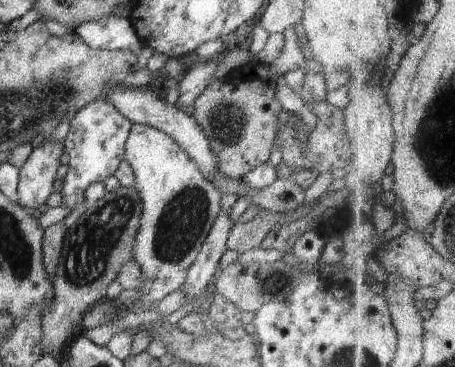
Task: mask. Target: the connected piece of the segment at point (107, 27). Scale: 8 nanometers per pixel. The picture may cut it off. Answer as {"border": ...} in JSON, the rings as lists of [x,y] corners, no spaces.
{"border":[[[109,16],[99,21],[91,20],[78,25],[75,33],[93,49],[127,50],[137,56],[144,47],[127,17]]]}

